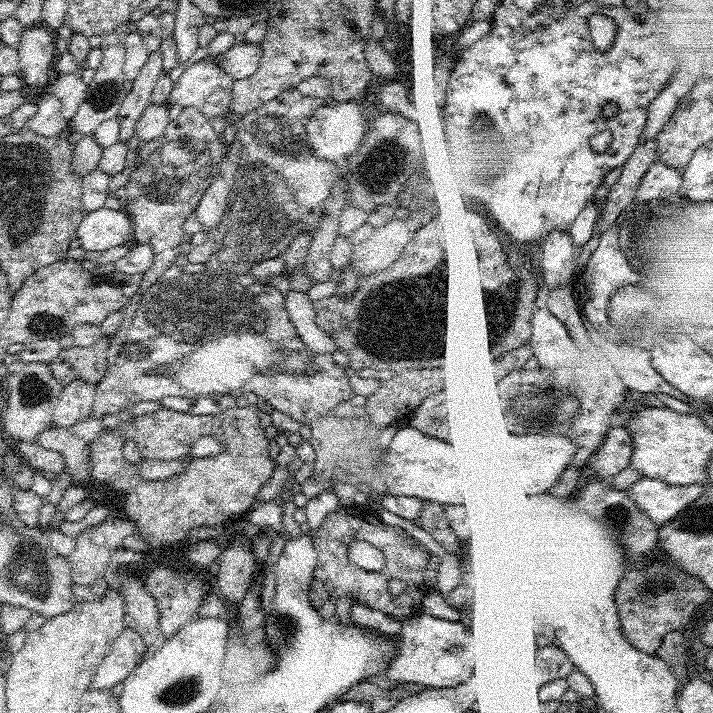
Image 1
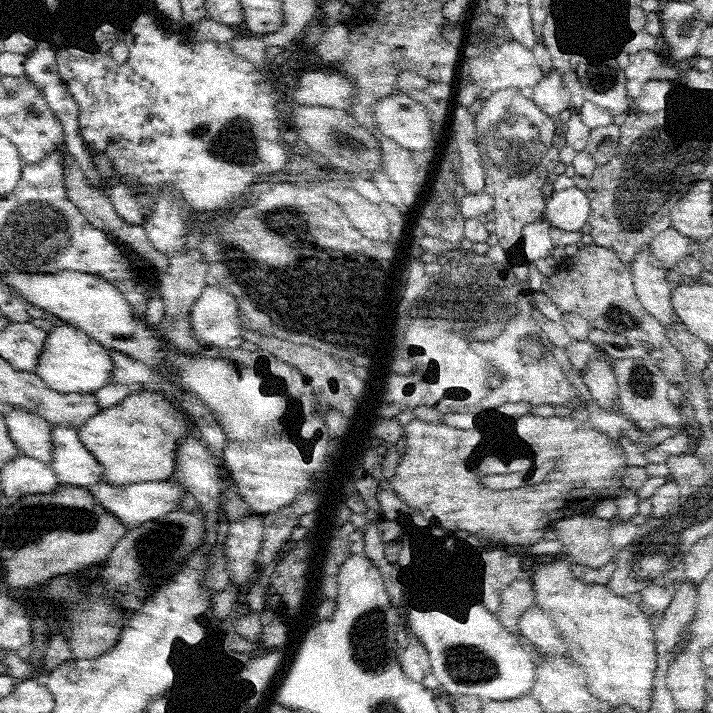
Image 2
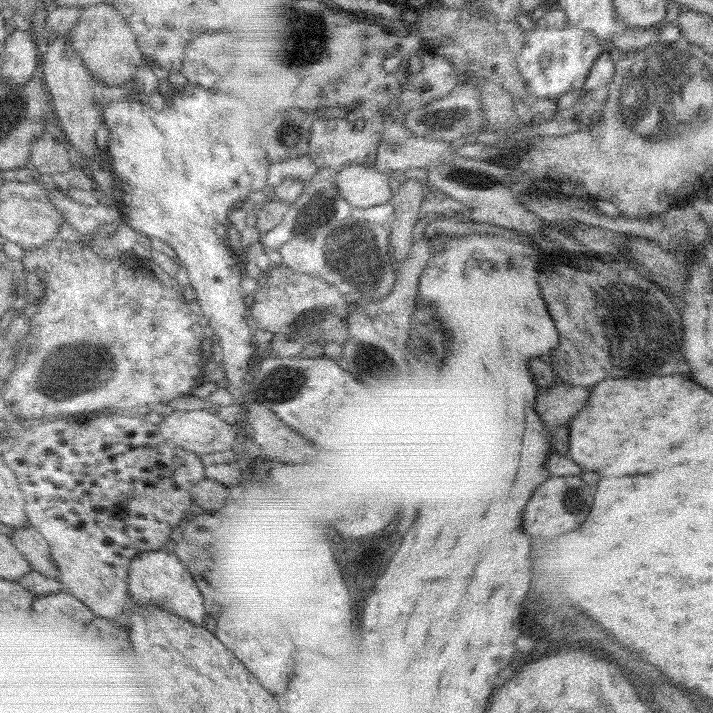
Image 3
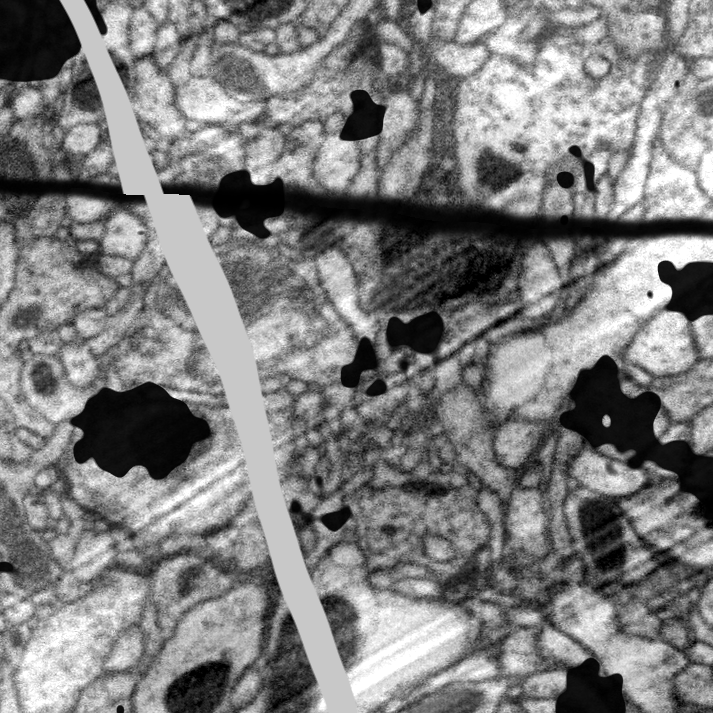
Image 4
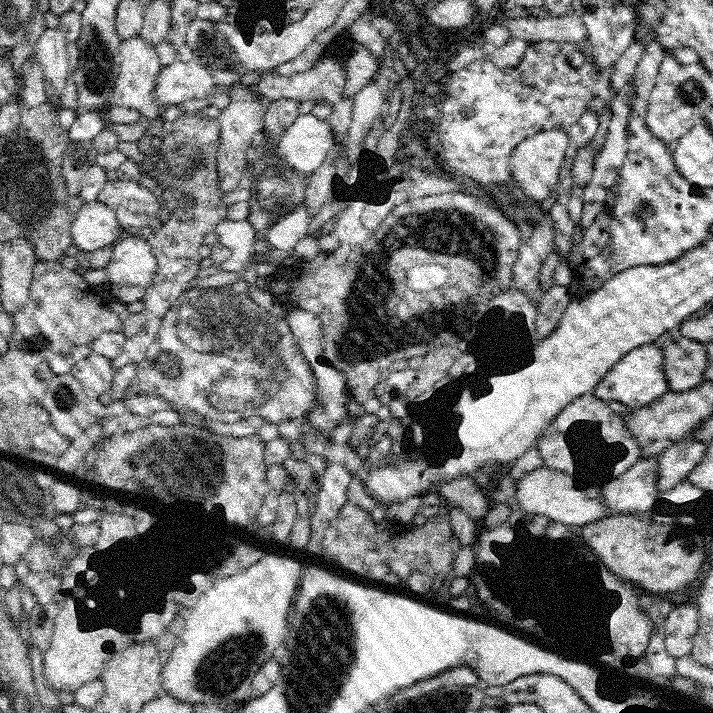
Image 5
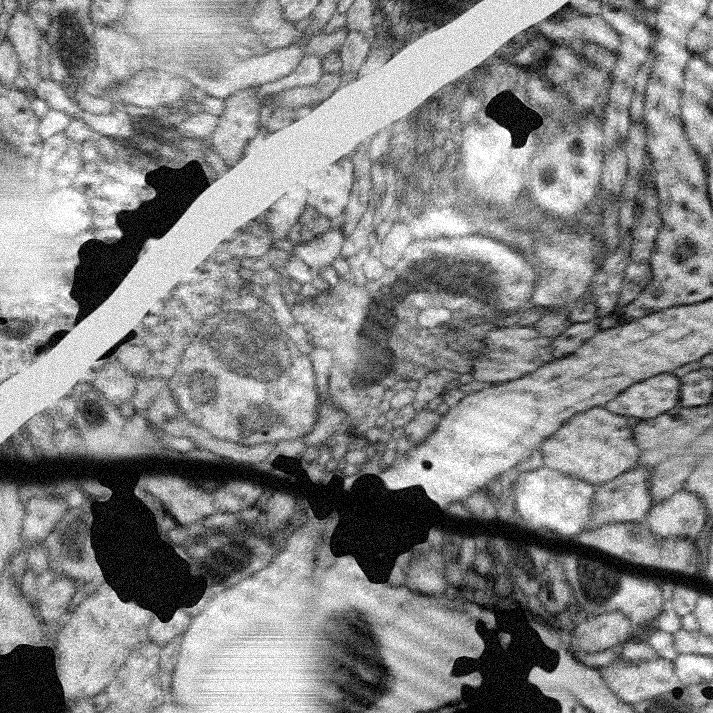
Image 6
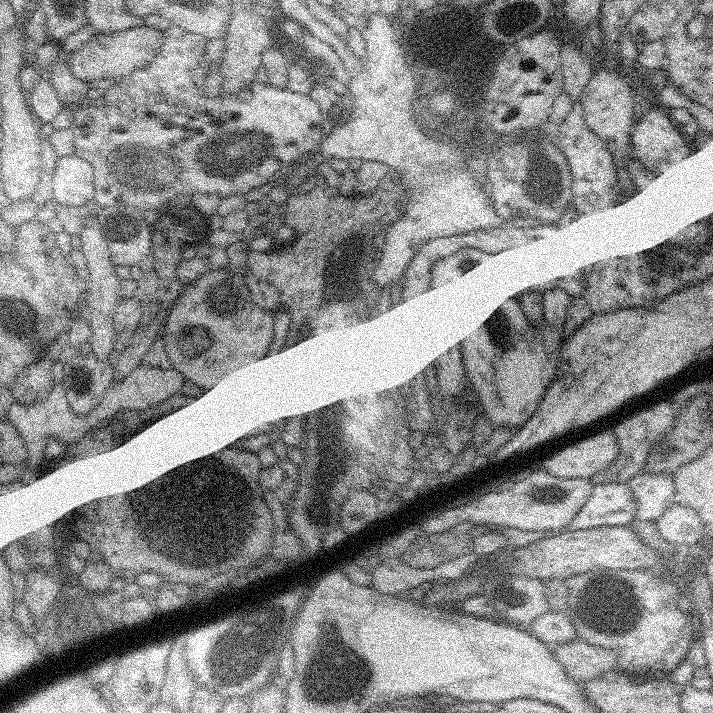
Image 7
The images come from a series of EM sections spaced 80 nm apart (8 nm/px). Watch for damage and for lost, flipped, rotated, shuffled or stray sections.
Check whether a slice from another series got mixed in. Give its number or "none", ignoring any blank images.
3

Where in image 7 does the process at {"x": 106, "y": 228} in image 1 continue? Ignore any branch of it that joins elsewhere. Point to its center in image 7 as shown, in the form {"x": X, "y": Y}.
{"x": 74, "y": 185}

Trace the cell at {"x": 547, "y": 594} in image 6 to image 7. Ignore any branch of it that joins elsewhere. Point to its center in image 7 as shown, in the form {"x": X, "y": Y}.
{"x": 353, "y": 643}

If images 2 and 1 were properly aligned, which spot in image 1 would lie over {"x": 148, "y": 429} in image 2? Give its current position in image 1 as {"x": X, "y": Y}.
{"x": 646, "y": 428}

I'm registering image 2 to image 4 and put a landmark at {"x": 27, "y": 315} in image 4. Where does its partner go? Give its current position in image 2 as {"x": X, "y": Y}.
{"x": 631, "y": 317}

